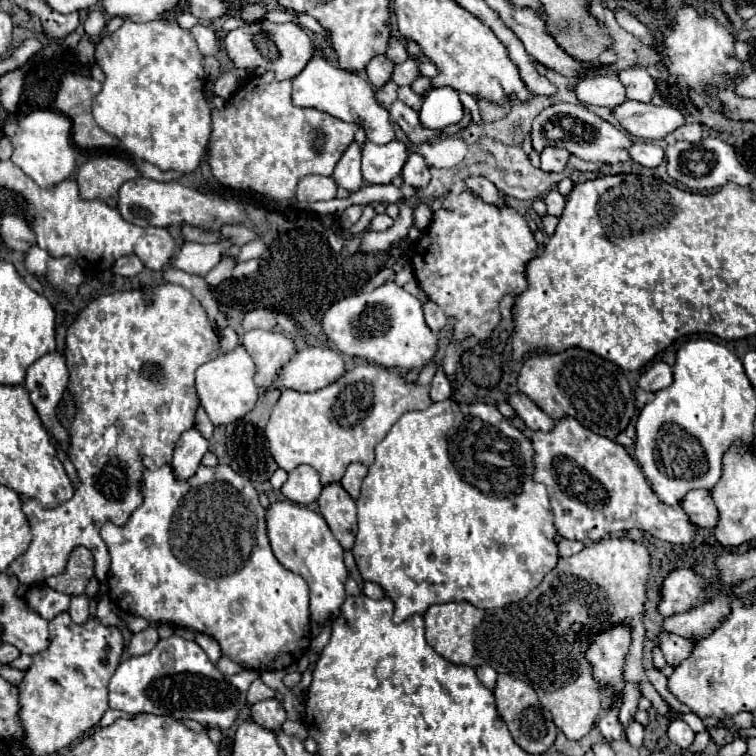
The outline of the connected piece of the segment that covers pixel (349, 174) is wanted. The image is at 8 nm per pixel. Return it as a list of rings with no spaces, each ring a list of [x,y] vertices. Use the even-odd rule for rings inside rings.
[[[352,142],[346,152],[342,154],[340,162],[336,164],[336,170],[332,178],[338,186],[344,186],[348,192],[356,192],[362,186],[362,174],[360,174],[360,160],[362,160],[362,144]]]

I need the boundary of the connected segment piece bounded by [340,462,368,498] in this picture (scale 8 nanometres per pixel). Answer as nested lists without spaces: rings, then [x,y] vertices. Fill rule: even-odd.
[[[350,464],[344,478],[340,480],[340,484],[344,486],[344,490],[352,496],[352,498],[358,498],[360,494],[360,486],[362,486],[362,480],[366,478],[366,466],[364,464]]]

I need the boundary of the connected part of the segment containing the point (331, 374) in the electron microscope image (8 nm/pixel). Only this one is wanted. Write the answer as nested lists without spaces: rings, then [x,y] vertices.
[[[308,346],[300,350],[280,372],[270,388],[292,388],[298,392],[316,392],[336,382],[346,372],[342,354],[326,346]]]

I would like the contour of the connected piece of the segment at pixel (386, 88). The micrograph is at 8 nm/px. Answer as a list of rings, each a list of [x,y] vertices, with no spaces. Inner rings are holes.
[[[390,80],[390,82],[386,82],[378,92],[376,92],[376,98],[378,98],[378,102],[382,104],[382,106],[390,106],[396,98],[398,98],[398,94],[396,94],[396,90],[398,90],[398,86]]]

